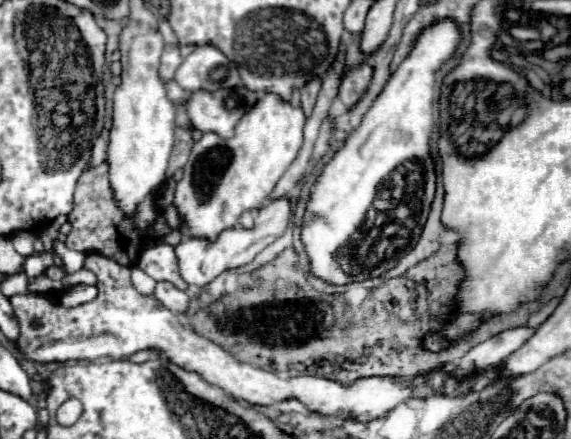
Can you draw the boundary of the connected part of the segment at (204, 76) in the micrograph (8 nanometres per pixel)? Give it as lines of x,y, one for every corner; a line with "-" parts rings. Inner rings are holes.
200,45
178,67
174,81
186,91
198,91
198,89
216,91
222,85
218,81
212,81
212,71
224,65
230,65
230,59
218,47

